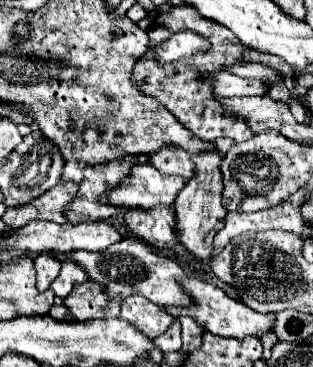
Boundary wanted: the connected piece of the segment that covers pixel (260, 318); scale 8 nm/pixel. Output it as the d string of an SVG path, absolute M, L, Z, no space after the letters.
M179 277L179 285L183 285L183 291L191 297L191 305L189 307L165 307L167 313L173 313L175 319L179 317L191 317L197 321L197 325L203 331L221 335L221 337L237 337L243 339L247 335L255 335L255 337L263 337L265 333L271 333L271 325L275 323L275 315L263 315L253 311L251 307L231 299L225 291L209 285L207 281L201 281L197 277Z

